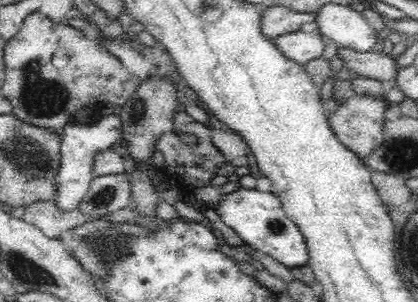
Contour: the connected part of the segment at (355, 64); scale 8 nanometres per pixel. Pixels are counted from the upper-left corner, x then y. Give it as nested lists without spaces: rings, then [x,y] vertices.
[[[321,36],[328,49],[328,54],[336,53],[355,76],[370,78],[384,83],[387,87],[394,85],[397,70],[396,60],[382,51],[369,50],[358,52],[346,47],[335,45],[326,36]]]

